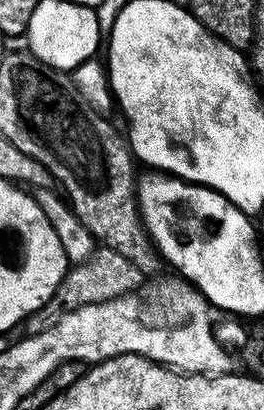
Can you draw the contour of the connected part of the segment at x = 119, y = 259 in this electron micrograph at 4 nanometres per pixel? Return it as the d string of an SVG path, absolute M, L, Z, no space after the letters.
M96 247L94 254L85 263L68 267L66 274L63 275L63 281L57 286L57 290L51 295L49 302L45 302L33 315L27 317L26 331L28 333L44 332L49 330L49 326L57 326L57 322L61 322L61 318L65 318L65 314L69 314L81 306L138 293L144 280L144 272L137 270L137 266L133 266L133 262L129 262L129 258L117 254L117 250L112 248Z

